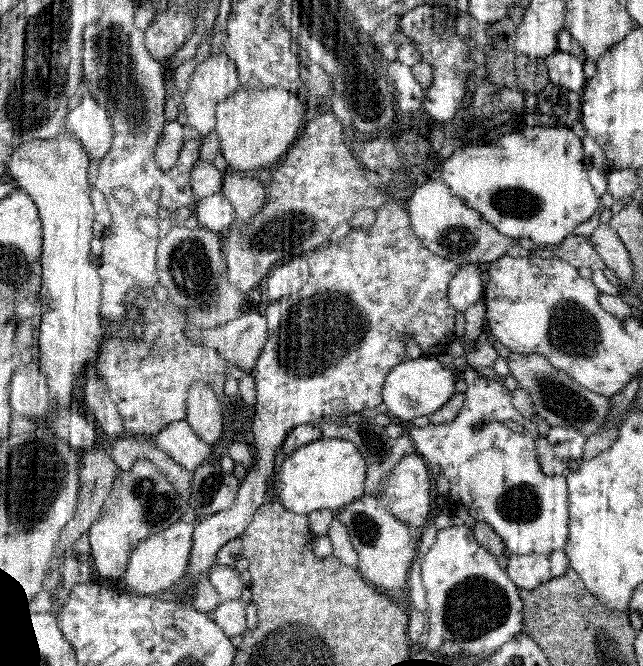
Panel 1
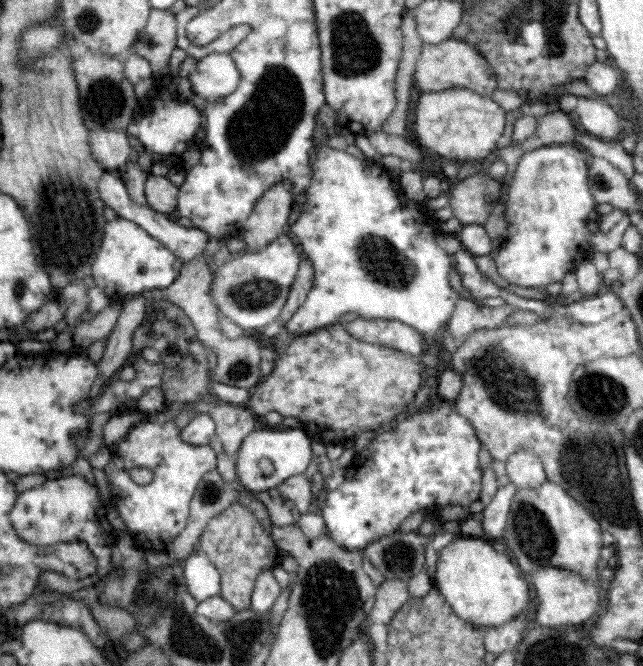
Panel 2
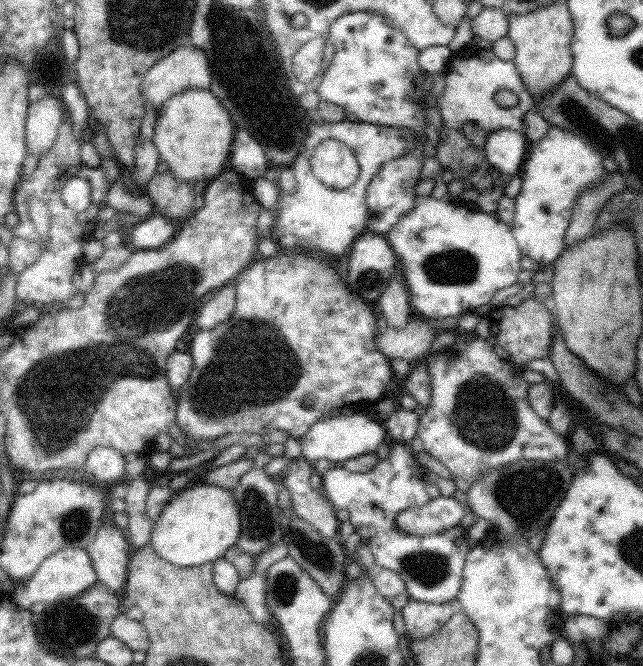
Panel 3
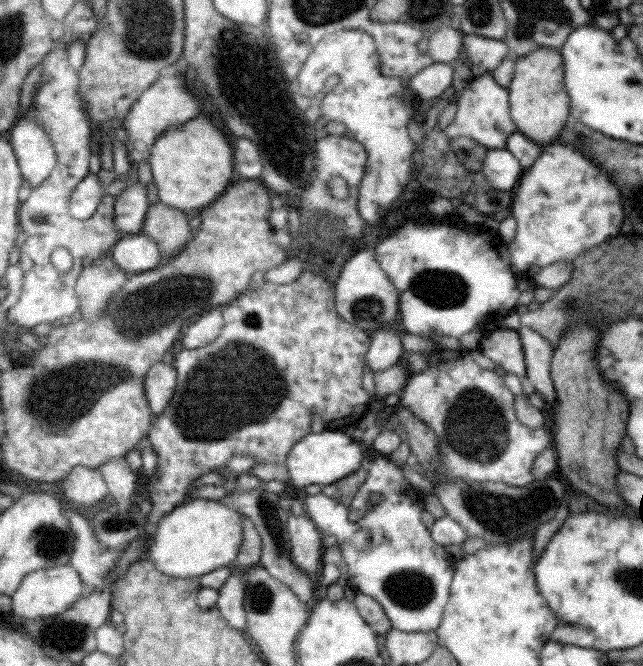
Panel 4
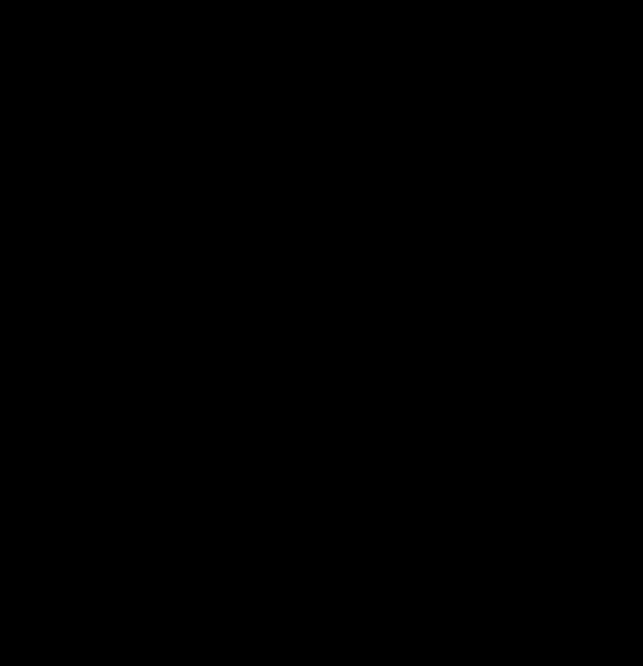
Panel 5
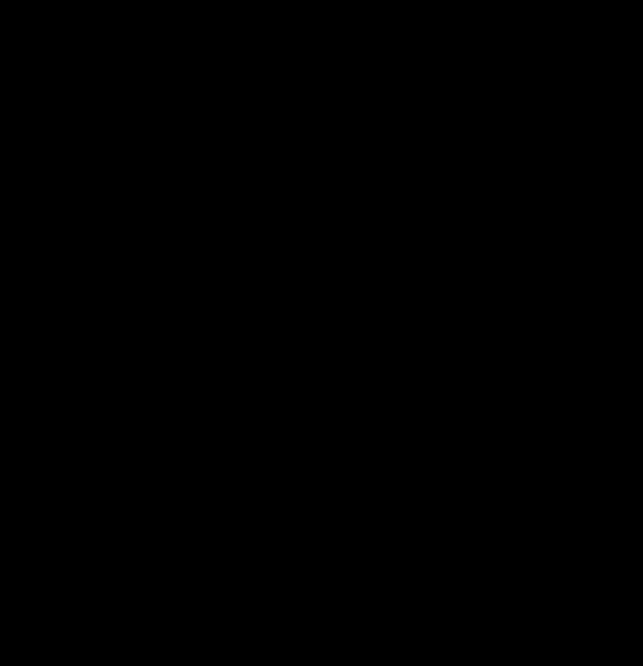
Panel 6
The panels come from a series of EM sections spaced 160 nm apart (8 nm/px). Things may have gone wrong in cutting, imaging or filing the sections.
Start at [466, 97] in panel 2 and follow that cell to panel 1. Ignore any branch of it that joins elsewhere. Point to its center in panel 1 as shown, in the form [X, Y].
[256, 127]

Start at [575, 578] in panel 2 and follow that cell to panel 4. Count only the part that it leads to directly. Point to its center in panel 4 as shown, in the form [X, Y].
[50, 592]

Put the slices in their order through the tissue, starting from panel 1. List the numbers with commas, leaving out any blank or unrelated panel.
1, 4, 3, 2

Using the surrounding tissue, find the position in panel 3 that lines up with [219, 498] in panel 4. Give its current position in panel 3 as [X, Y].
[231, 481]

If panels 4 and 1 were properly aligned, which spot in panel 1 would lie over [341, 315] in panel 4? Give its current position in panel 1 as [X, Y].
[426, 242]

